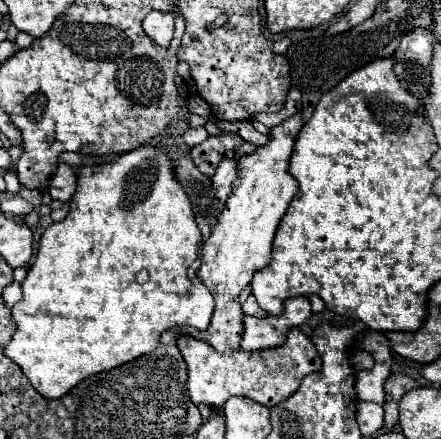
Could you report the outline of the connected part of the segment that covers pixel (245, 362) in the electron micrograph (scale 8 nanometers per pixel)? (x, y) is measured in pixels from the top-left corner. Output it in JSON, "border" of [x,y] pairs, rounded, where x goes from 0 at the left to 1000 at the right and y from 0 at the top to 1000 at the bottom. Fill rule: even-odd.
{"border":[[[673,745],[655,754],[646,786],[610,795],[610,800],[533,800],[533,804],[497,804],[474,781],[447,777],[429,763],[410,763],[406,800],[429,836],[429,900],[442,923],[474,923],[488,932],[506,932],[510,913],[528,900],[569,904],[574,913],[624,927],[637,913],[655,909],[673,882],[683,877],[683,863],[701,850],[728,845],[728,813],[710,786],[710,777],[683,759]]]}

